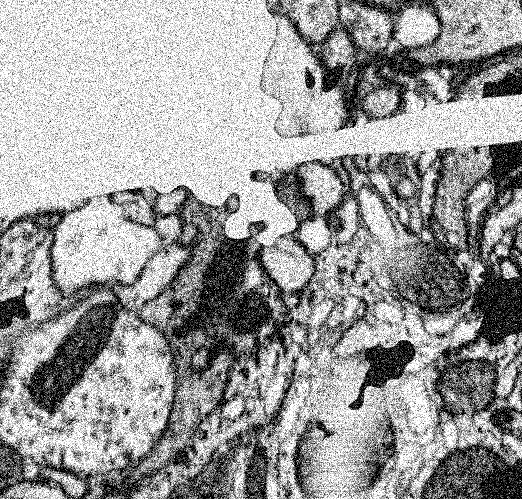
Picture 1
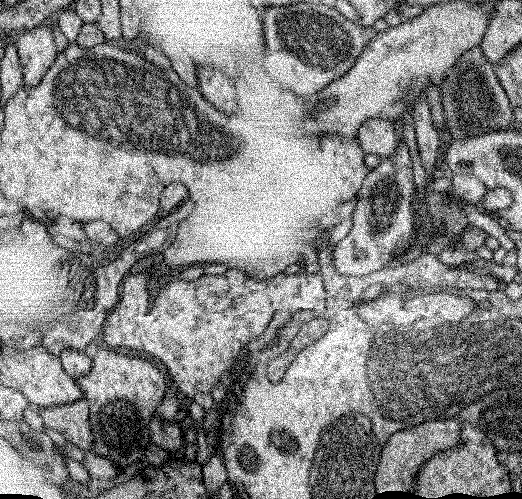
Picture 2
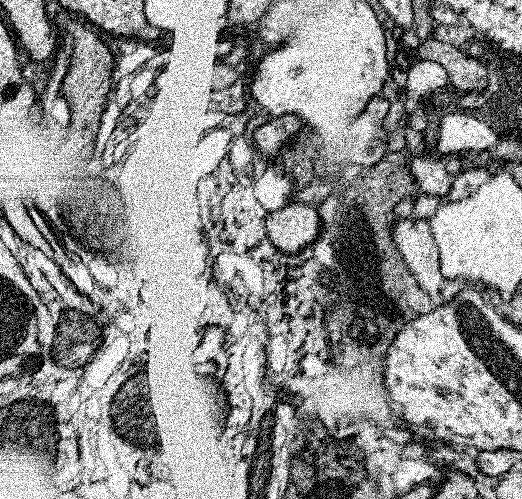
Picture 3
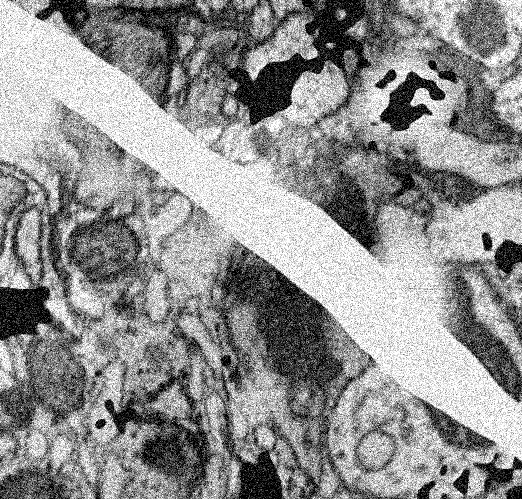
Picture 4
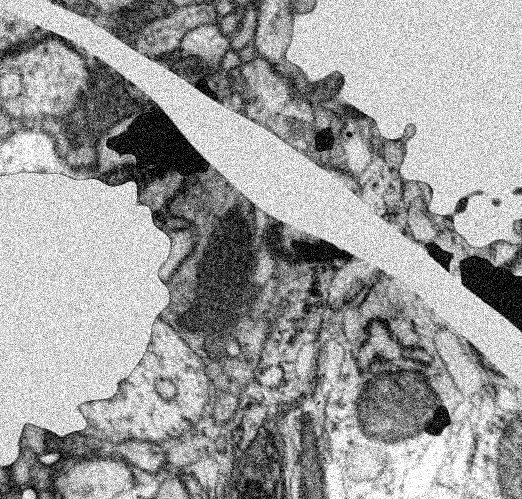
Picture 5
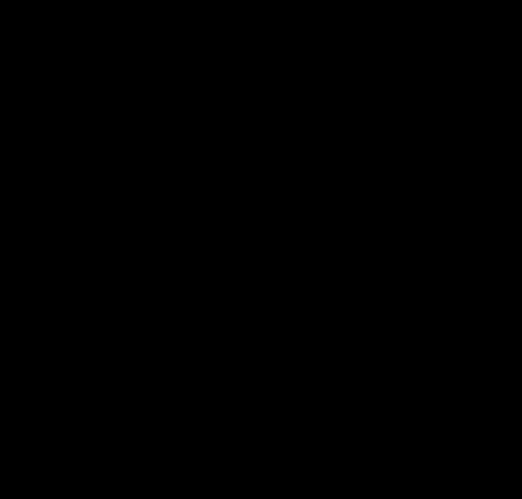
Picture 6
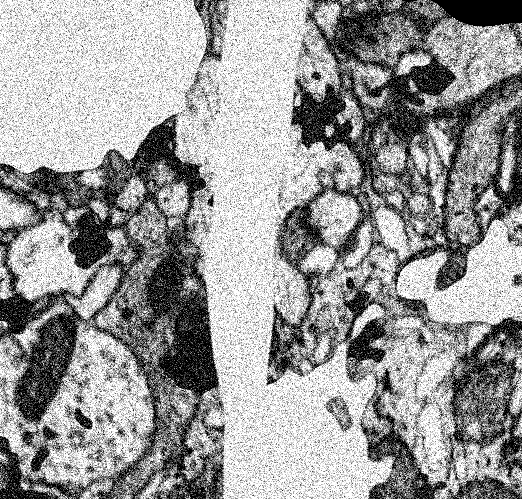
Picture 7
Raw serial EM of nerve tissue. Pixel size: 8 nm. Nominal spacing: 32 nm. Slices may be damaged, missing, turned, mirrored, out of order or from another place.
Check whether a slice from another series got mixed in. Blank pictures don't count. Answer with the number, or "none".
2

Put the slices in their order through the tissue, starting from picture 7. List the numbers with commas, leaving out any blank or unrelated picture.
7, 1, 3, 5, 4

